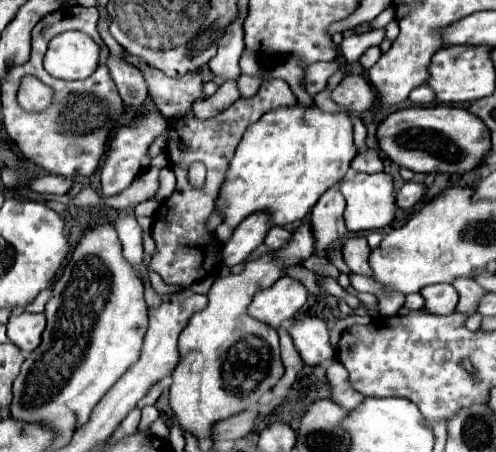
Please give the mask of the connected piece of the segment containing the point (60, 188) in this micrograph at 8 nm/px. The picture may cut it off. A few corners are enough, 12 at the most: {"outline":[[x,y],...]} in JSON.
{"outline":[[46,175],[30,181],[36,193],[66,195],[72,179]]}

